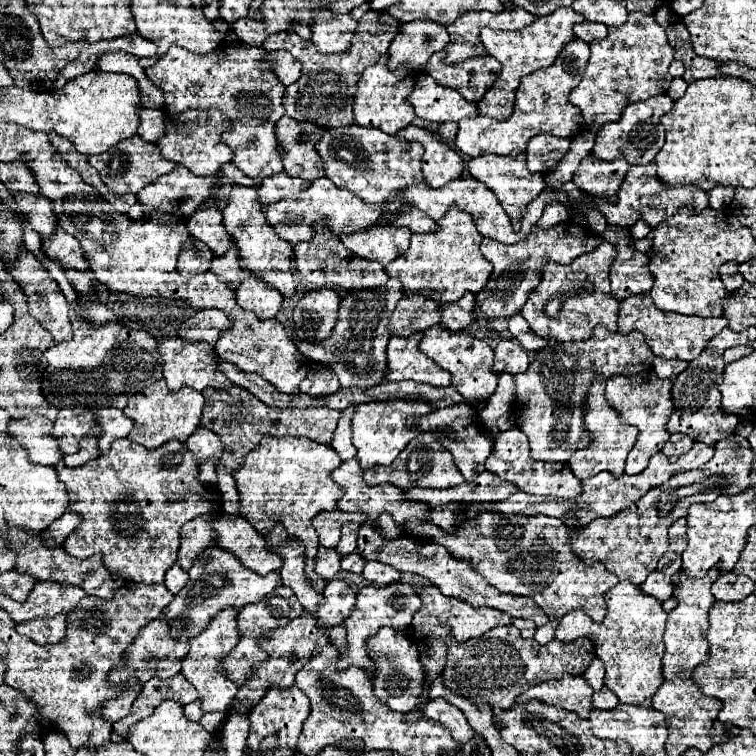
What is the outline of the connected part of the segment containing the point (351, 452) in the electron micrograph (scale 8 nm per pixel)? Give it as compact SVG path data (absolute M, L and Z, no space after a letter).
M344 409L342 411L342 417L340 417L340 423L336 427L336 433L334 433L334 439L332 439L332 449L336 449L336 453L342 457L342 459L350 459L356 455L356 449L352 445L352 427L350 427L350 419L354 409Z

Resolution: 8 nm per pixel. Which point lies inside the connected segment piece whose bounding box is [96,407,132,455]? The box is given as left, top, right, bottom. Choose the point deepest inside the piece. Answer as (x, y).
(115, 424)

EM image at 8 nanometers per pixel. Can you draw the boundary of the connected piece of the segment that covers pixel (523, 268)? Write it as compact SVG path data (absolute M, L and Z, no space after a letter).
M564 221L560 225L554 225L552 229L540 229L532 227L532 233L514 245L504 245L500 241L492 241L484 237L480 249L484 257L492 263L494 271L492 277L488 279L486 287L476 293L476 307L472 311L474 321L478 319L498 319L498 317L512 317L516 311L522 309L526 303L528 295L532 289L538 287L540 283L540 269L546 261L556 261L556 263L570 263L578 255L584 255L592 251L600 243L600 237L590 233L584 227L578 227L574 221Z

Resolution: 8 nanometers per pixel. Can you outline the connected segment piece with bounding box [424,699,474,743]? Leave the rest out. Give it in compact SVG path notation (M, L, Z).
M432 699L424 707L424 715L428 719L436 719L438 723L442 723L452 733L454 741L458 741L458 743L474 739L474 731L468 725L464 713L458 707L450 705L446 699Z

